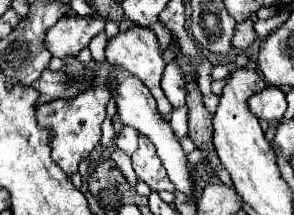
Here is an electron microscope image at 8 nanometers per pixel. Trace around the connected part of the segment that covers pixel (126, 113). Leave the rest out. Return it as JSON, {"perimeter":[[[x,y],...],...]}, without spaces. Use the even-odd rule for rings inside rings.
{"perimeter":[[[94,63],[90,69],[96,71],[96,81],[94,83],[104,83],[106,75],[114,73],[116,79],[118,79],[118,85],[116,85],[116,91],[114,91],[114,97],[116,97],[116,107],[118,107],[118,115],[120,119],[124,121],[124,125],[132,125],[134,129],[138,129],[142,135],[146,135],[158,149],[158,157],[162,159],[166,171],[168,171],[168,177],[170,181],[174,183],[174,187],[180,191],[180,193],[186,193],[188,197],[192,197],[192,191],[194,191],[194,177],[192,177],[192,165],[180,145],[180,141],[174,137],[174,131],[170,129],[170,123],[166,119],[160,117],[158,109],[156,109],[156,101],[152,97],[152,93],[148,91],[148,87],[132,77],[130,73],[124,73],[116,67],[110,67],[110,63]]]}

